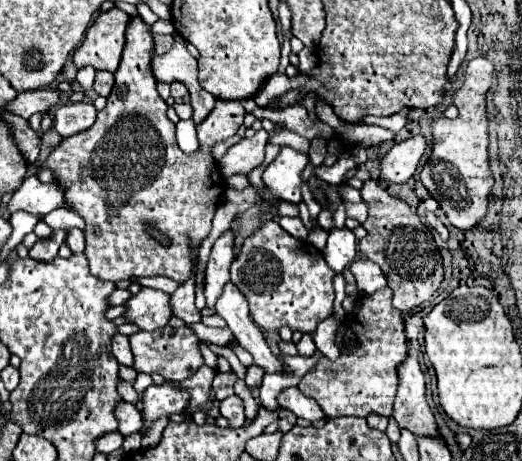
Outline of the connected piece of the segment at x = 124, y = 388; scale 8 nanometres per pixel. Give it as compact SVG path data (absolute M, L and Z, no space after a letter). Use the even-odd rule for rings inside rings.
M125 380L119 382L119 394L121 394L121 398L123 398L125 402L129 402L129 404L137 404L137 402L139 402L139 394L137 394L135 388L133 388L129 382L125 382Z

